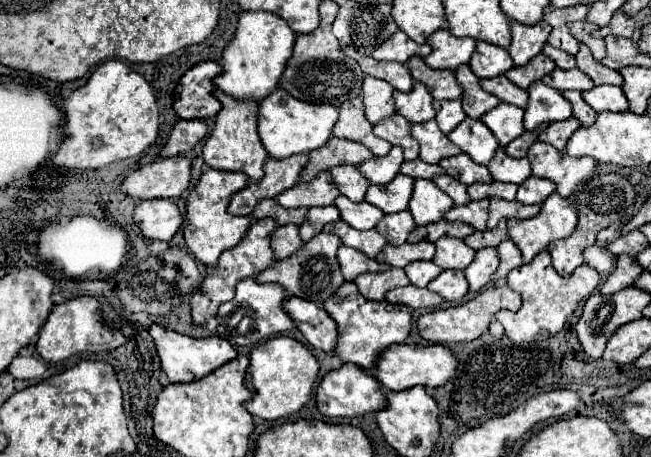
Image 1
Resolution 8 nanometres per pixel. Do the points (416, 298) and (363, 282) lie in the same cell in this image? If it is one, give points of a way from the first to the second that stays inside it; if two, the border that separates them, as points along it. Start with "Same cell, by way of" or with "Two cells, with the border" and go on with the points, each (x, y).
Two cells, with the border (384, 300), (384, 296), (387, 294), (387, 291), (390, 291), (392, 288), (395, 287), (407, 286), (410, 284)

